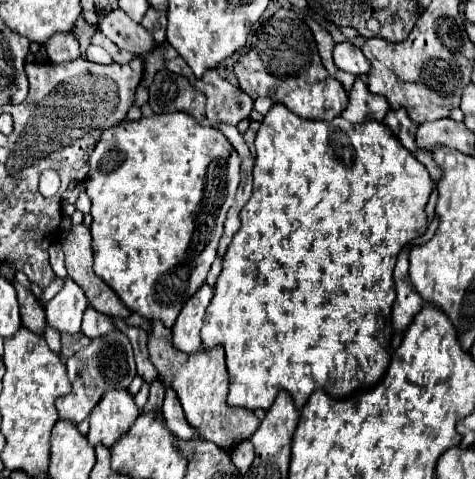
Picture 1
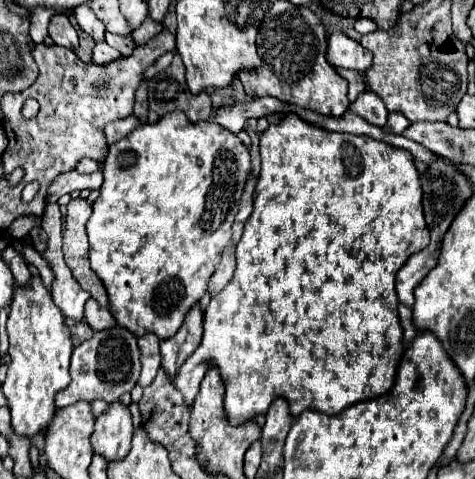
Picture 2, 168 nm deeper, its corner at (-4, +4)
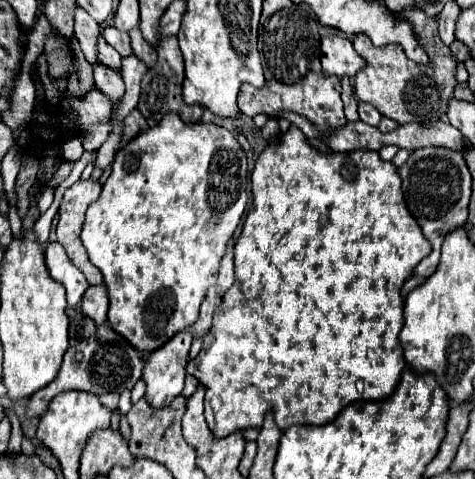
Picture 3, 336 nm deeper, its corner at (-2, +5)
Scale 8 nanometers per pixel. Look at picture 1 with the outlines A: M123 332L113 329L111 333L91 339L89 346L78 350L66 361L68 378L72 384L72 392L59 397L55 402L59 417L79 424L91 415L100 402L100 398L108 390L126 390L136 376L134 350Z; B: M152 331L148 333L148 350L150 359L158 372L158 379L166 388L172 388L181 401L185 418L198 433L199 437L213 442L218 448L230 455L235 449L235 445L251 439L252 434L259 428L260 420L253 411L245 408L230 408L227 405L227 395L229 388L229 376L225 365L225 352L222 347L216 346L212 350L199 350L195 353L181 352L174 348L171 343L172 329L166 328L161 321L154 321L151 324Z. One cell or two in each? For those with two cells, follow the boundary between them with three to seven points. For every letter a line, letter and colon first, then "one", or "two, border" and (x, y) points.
A: one
B: one

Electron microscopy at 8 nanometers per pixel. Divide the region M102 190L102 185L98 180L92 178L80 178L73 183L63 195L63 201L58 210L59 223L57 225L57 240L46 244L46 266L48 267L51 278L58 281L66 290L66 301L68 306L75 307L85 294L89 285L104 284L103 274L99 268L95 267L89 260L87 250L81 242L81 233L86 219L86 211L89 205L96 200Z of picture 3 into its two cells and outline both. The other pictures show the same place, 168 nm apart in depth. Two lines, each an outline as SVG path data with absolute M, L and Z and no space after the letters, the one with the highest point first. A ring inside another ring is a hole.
M80 178L66 190L58 210L59 223L56 228L56 242L59 242L59 244L65 248L67 256L69 256L73 265L77 266L77 268L84 273L89 285L104 284L103 274L101 274L99 268L91 263L87 250L85 250L85 246L83 246L83 242L81 242L81 233L86 219L86 211L89 208L89 205L93 203L93 200L96 200L99 197L101 190L102 185L98 180L92 178Z
M49 242L45 246L46 266L51 278L54 281L58 281L66 290L68 306L78 306L85 294L85 290L89 287L84 273L73 265L73 262L65 252L65 248L59 242Z

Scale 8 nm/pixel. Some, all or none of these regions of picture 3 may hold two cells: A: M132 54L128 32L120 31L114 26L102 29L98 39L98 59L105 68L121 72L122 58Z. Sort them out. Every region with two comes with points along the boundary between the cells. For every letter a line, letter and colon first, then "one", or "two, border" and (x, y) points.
A: two, border (102, 35), (102, 38), (121, 58)

